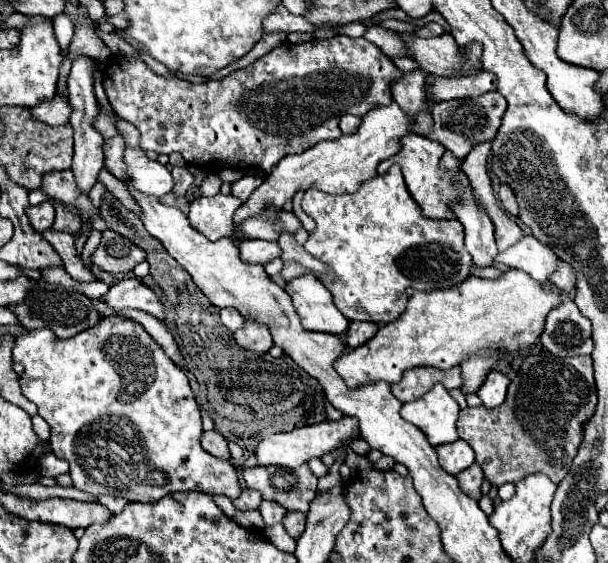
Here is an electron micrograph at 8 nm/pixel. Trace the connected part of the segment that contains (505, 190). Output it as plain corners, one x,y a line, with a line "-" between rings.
506,184
500,186
500,190
498,190
498,198
500,198
500,204
502,204
502,208
504,208
506,212
510,212
512,216
518,216
518,204
516,204
514,192
512,192

